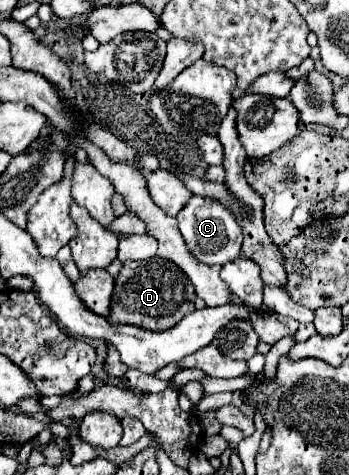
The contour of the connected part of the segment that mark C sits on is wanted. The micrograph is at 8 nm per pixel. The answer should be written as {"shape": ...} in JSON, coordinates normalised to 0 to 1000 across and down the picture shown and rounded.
{"shape":[[[553,411],[542,427],[513,444],[507,469],[513,469],[513,486],[530,503],[542,533],[553,533],[564,549],[593,554],[593,558],[645,558],[650,549],[673,549],[696,541],[691,474],[656,448],[656,440],[639,436],[628,423],[593,423],[582,415]]]}

